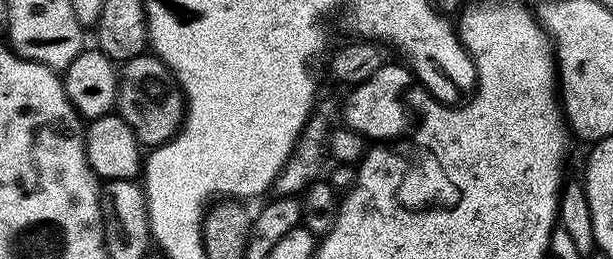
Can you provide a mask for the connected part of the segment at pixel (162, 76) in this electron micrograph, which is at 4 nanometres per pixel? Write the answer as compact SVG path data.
M152 53L137 55L134 59L125 61L119 71L116 110L135 133L138 144L149 149L162 147L169 142L185 118L185 100L181 88L170 79L169 66Z

